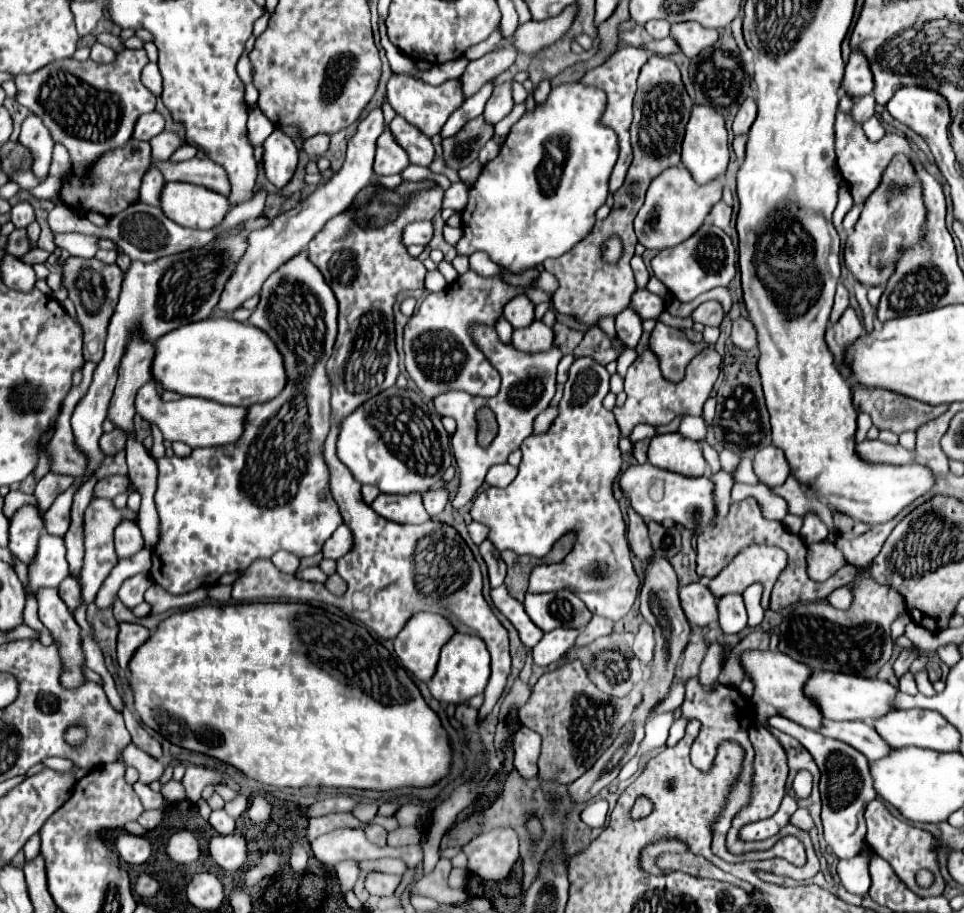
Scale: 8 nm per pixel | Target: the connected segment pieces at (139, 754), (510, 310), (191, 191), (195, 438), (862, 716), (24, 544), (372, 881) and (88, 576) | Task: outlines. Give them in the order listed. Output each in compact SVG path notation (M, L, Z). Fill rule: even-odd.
M133 743L123 749L123 761L125 765L131 765L139 771L139 781L143 781L145 785L161 779L165 771L165 765L161 761L149 757L145 751L139 751Z
M519 295L515 299L511 299L511 303L505 305L503 315L505 319L513 325L513 327L529 327L535 321L535 313L533 313L533 303L529 301L529 297Z
M167 183L161 195L161 209L181 227L215 229L231 209L227 197L191 183Z
M147 383L137 393L137 413L143 415L149 423L157 423L163 431L163 437L169 441L181 441L189 447L217 447L235 443L241 439L247 423L247 407L233 407L233 405L221 405L209 399L199 397L181 397L179 401L165 403L161 397L157 397L155 385Z
M813 671L805 693L813 699L821 713L831 721L875 721L879 715L887 715L887 711L895 711L895 697L899 687L891 685L879 677L857 677L847 673L831 673L831 671Z
M23 505L11 517L9 551L23 563L29 563L35 557L37 539L39 539L41 529L43 529L43 519L39 511L31 505Z
M371 873L365 879L365 887L369 895L375 897L391 897L399 887L399 883L401 883L401 875L389 875L389 873Z
M95 497L85 511L85 559L83 559L79 583L82 598L87 605L95 600L99 587L103 585L103 581L109 577L111 569L115 567L117 557L115 557L115 547L113 547L113 531L121 519L131 519L131 511L127 507L115 509L109 499Z

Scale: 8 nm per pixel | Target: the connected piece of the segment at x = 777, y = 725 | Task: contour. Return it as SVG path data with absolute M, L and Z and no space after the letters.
M773 715L769 719L769 725L773 729L779 729L779 731L795 737L815 759L815 763L821 771L819 791L821 791L821 799L823 799L821 817L823 817L823 827L825 827L825 841L827 841L829 849L833 849L833 853L839 859L855 857L865 841L865 831L861 827L863 819L859 819L859 815L867 807L867 803L877 797L867 757L863 753L859 753L857 749L853 749L851 745L847 745L839 739L825 737L817 731L799 727L799 723L793 723L791 719L787 719L783 715Z

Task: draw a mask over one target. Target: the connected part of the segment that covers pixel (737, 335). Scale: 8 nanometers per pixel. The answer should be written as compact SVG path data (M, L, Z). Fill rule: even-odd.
M739 317L733 321L733 329L731 329L731 341L735 347L739 347L741 351L749 351L757 345L757 333L755 327L749 319Z

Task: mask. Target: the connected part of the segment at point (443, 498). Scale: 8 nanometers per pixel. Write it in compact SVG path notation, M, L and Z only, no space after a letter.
M431 489L423 495L423 505L425 505L427 513L431 515L431 519L435 519L443 511L447 501L449 501L449 491L447 489Z

